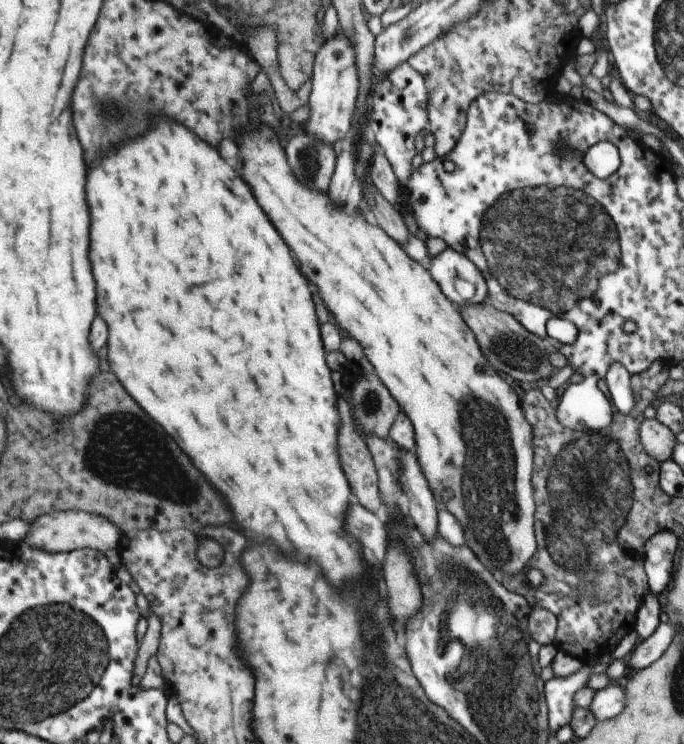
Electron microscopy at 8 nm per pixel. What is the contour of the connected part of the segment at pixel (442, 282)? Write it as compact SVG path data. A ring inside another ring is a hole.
M446 247L430 260L427 269L441 292L459 308L487 299L486 284L479 269L455 249Z

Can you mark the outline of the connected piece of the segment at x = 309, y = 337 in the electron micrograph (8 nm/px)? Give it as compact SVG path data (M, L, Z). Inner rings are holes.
M163 118L157 122L153 132L131 140L125 148L113 148L97 160L97 164L89 166L89 208L93 208L93 274L97 276L97 310L111 328L109 362L113 372L117 372L117 378L125 388L129 388L129 392L133 392L133 398L149 412L149 416L153 416L183 446L187 456L191 456L197 468L205 472L213 486L223 492L223 498L229 504L235 522L243 526L243 532L253 530L257 538L271 538L285 556L301 562L315 560L333 586L361 580L367 574L367 568L361 560L359 544L343 540L343 514L349 506L349 486L335 452L339 416L313 298L307 280L299 274L289 254L289 248L255 204L249 188L239 176L235 176L211 144L187 126L177 124L177 120Z

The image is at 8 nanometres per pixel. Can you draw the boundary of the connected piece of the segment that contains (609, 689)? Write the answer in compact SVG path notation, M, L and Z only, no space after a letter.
M607 684L593 693L588 711L597 721L611 719L624 710L627 694L617 684Z

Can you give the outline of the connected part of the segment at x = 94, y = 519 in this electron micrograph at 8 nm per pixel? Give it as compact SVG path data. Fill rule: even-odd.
M57 511L46 513L39 520L31 522L30 531L24 538L33 548L48 553L68 553L77 549L93 549L105 552L109 548L118 549L122 532L119 526L95 513L87 511Z

